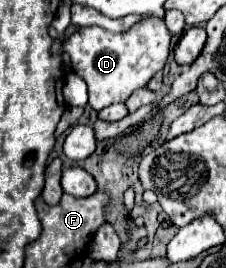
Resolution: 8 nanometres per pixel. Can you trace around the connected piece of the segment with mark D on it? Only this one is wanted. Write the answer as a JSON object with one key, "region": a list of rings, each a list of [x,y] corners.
{"region":[[[146,16],[120,34],[98,26],[80,28],[78,32],[66,36],[62,48],[70,54],[72,70],[88,84],[88,104],[98,112],[114,102],[126,102],[134,90],[144,88],[148,80],[164,68],[170,52],[170,38],[172,34],[162,18]]]}

